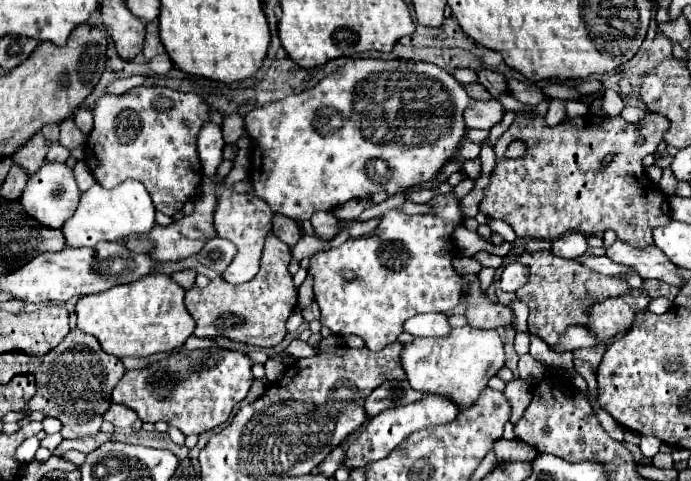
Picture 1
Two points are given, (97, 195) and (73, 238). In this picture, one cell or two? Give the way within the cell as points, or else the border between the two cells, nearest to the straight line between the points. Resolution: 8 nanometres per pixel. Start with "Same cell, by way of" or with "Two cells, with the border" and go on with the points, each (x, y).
Same cell, by way of (91, 218)

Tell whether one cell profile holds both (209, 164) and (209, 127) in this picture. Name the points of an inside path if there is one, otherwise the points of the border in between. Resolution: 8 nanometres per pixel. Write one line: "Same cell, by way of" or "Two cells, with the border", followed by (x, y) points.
Same cell, by way of (201, 149)

